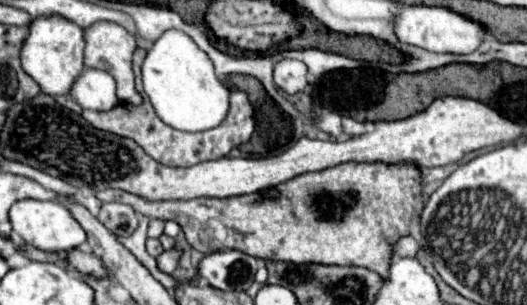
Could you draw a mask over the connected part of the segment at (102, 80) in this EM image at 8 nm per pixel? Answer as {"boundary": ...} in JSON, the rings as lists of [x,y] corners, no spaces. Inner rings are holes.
{"boundary":[[[86,68],[78,82],[74,84],[74,90],[70,96],[88,110],[112,110],[120,104],[116,96],[116,80],[102,70],[90,70]]]}

